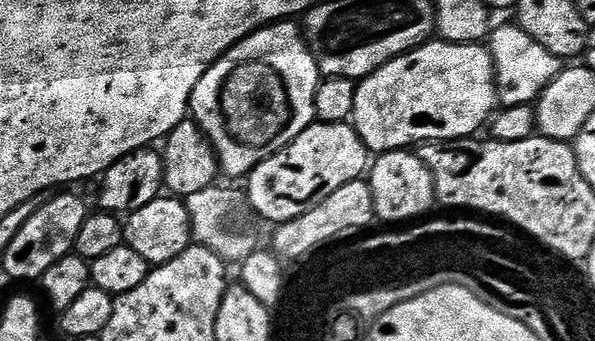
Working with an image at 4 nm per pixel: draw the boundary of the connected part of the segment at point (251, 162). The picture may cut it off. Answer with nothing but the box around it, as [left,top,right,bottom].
[190,22,322,178]

